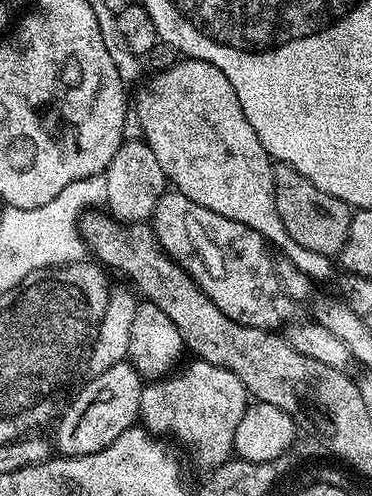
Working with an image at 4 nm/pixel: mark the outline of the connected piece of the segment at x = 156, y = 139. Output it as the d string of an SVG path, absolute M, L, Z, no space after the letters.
M183 58L171 68L150 75L149 78L137 94L133 114L140 135L153 151L166 181L190 200L202 204L205 210L247 224L253 231L259 232L268 245L282 253L285 246L289 246L291 236L288 236L278 209L275 208L274 165L269 154L259 144L255 130L243 115L238 96L227 76L206 61Z

